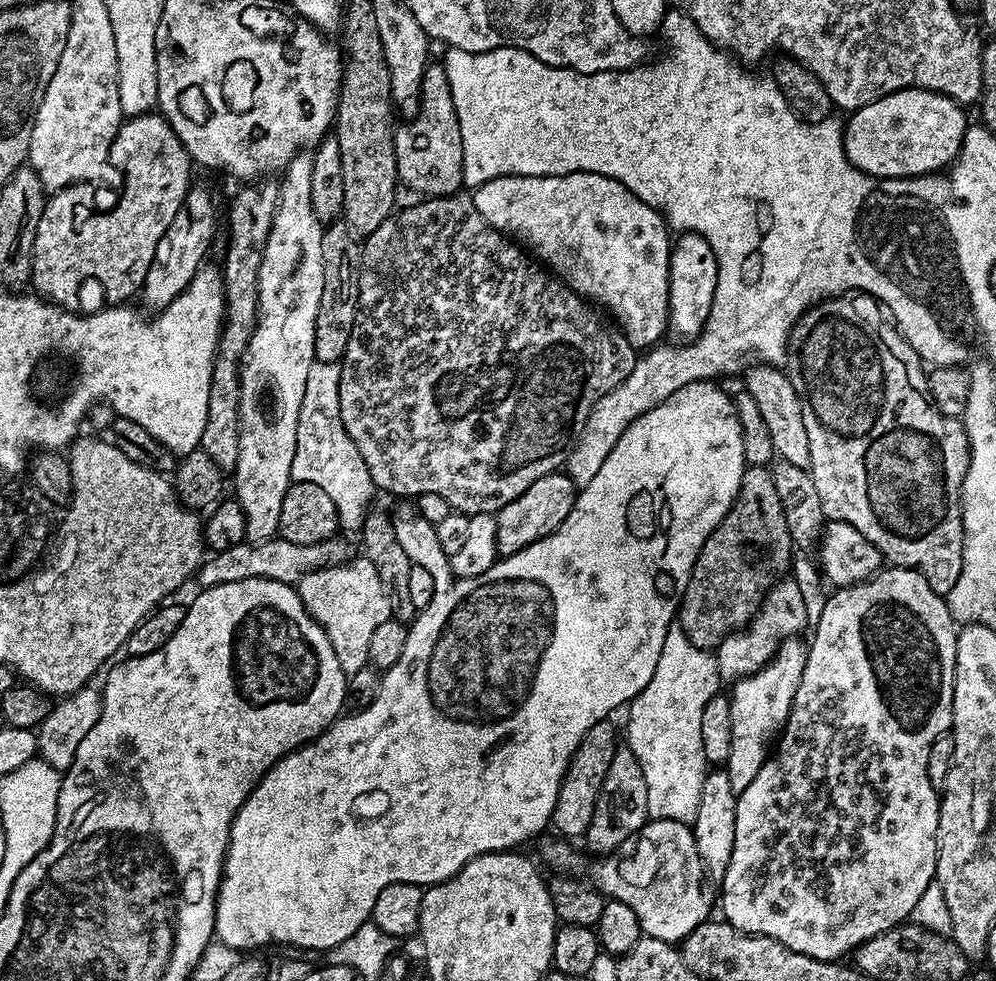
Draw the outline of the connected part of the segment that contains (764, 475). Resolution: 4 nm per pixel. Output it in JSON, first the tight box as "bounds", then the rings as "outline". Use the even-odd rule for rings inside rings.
{"bounds":[678,466,794,650],"outline":[[[764,466],[745,467],[732,509],[728,511],[726,518],[722,518],[710,538],[706,538],[694,562],[690,582],[686,582],[686,590],[680,599],[678,623],[686,638],[690,638],[694,646],[715,650],[719,648],[725,636],[743,629],[756,615],[768,589],[777,577],[787,573],[784,571],[792,560],[792,547],[794,541],[786,526],[786,514],[782,510],[782,501],[778,498],[771,471]]]}

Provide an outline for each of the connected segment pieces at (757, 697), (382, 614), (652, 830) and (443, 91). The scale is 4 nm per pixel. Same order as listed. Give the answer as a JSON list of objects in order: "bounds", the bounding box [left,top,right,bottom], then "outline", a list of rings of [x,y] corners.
[{"bounds":[726,638,808,794],"outline":[[[788,638],[780,645],[771,664],[765,664],[751,676],[742,676],[730,691],[730,754],[726,771],[733,792],[739,794],[754,782],[758,770],[767,762],[794,702],[794,694],[802,682],[808,644],[800,638]]]},{"bounds":[298,558,392,677],"outline":[[[367,558],[359,559],[308,572],[298,582],[300,601],[309,616],[324,628],[324,633],[330,638],[330,646],[334,646],[334,654],[338,654],[338,666],[342,666],[347,677],[368,664],[374,629],[392,616],[392,607],[378,578],[378,570],[374,570]]]},{"bounds":[587,819,709,942],"outline":[[[649,819],[626,842],[614,851],[601,855],[588,868],[587,879],[606,898],[626,902],[634,914],[638,914],[640,931],[643,935],[659,940],[679,942],[690,934],[704,920],[709,919],[708,900],[704,897],[704,861],[698,854],[695,831],[689,825],[677,820]]]},{"bounds":[394,63,465,198],"outline":[[[425,63],[420,79],[420,109],[409,124],[394,132],[396,155],[396,179],[401,185],[413,188],[424,198],[457,195],[465,187],[462,170],[462,130],[458,126],[458,114],[454,110],[454,98],[450,94],[450,78],[446,78],[443,63]]]}]

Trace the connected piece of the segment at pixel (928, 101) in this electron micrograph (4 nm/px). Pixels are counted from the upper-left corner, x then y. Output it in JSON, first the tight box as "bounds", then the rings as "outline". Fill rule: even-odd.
{"bounds":[844,88,970,180],"outline":[[[903,88],[894,94],[886,94],[882,98],[878,98],[874,102],[870,102],[866,106],[855,109],[851,113],[852,116],[846,120],[844,124],[844,153],[846,158],[858,170],[862,170],[871,176],[878,176],[882,180],[889,180],[890,178],[902,178],[903,176],[930,176],[939,173],[941,170],[947,169],[955,160],[956,155],[960,153],[960,147],[964,141],[964,135],[970,123],[969,117],[964,117],[965,109],[957,104],[951,96],[943,96],[941,92],[931,92],[925,88]]]}

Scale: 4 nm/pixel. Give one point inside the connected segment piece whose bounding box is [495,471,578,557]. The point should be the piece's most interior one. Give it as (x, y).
(537, 512)

